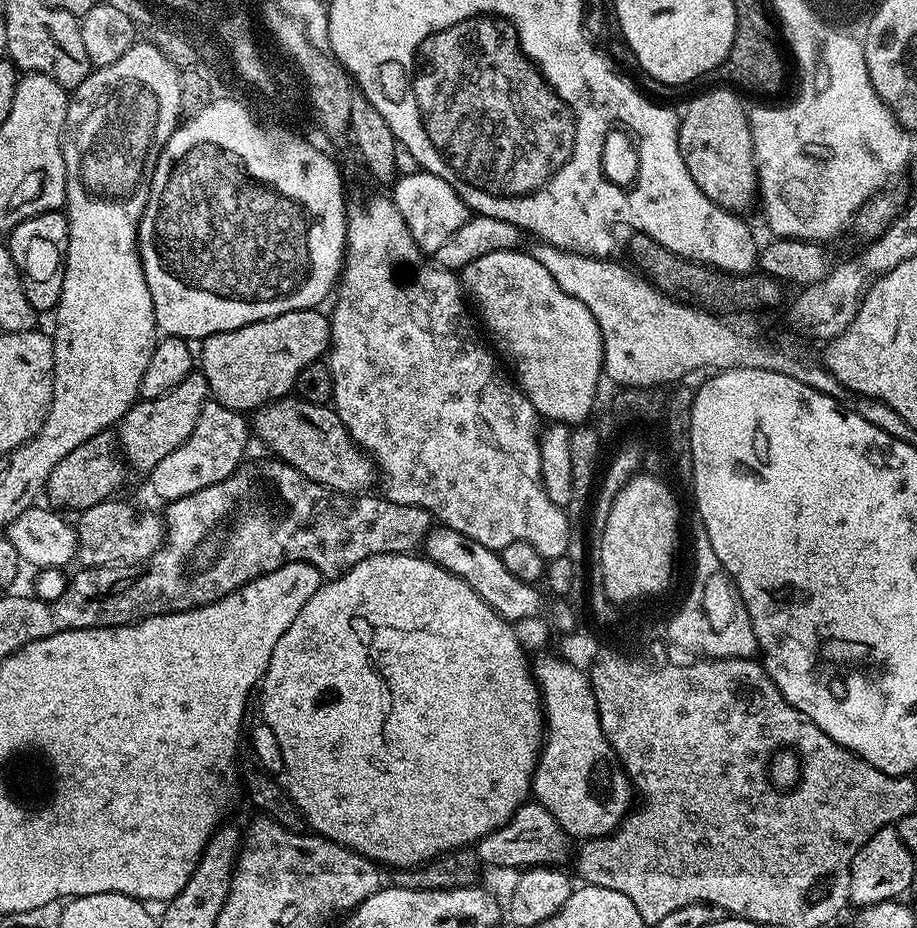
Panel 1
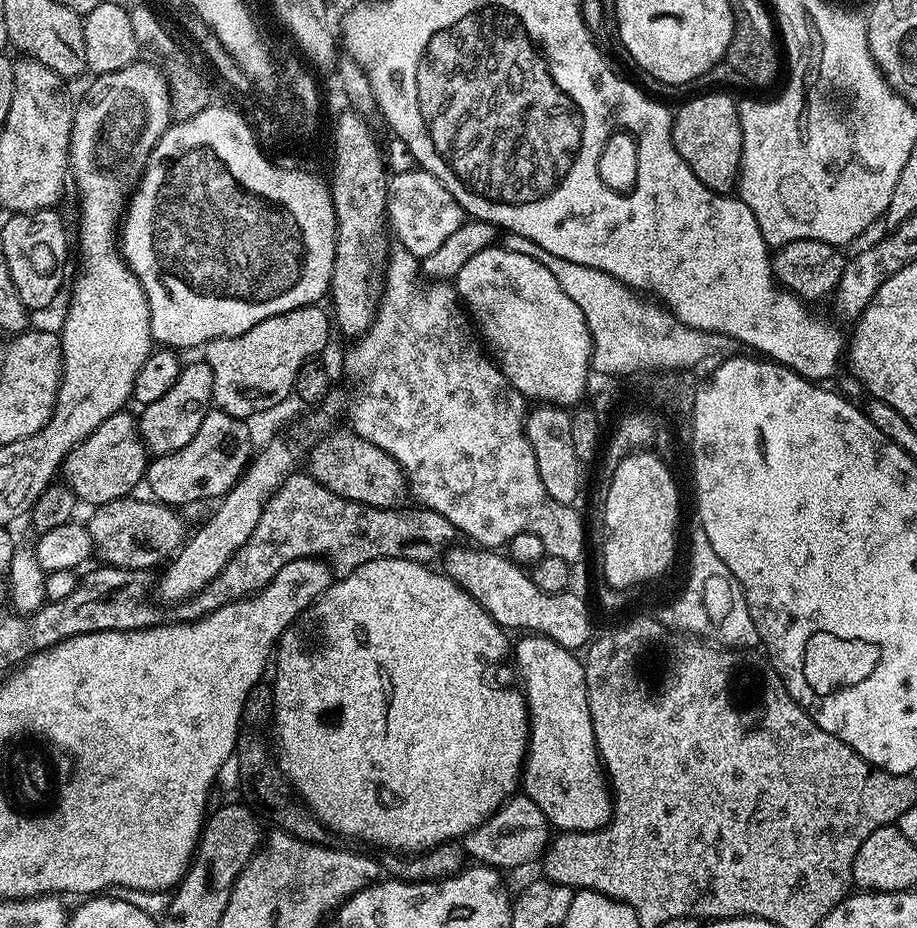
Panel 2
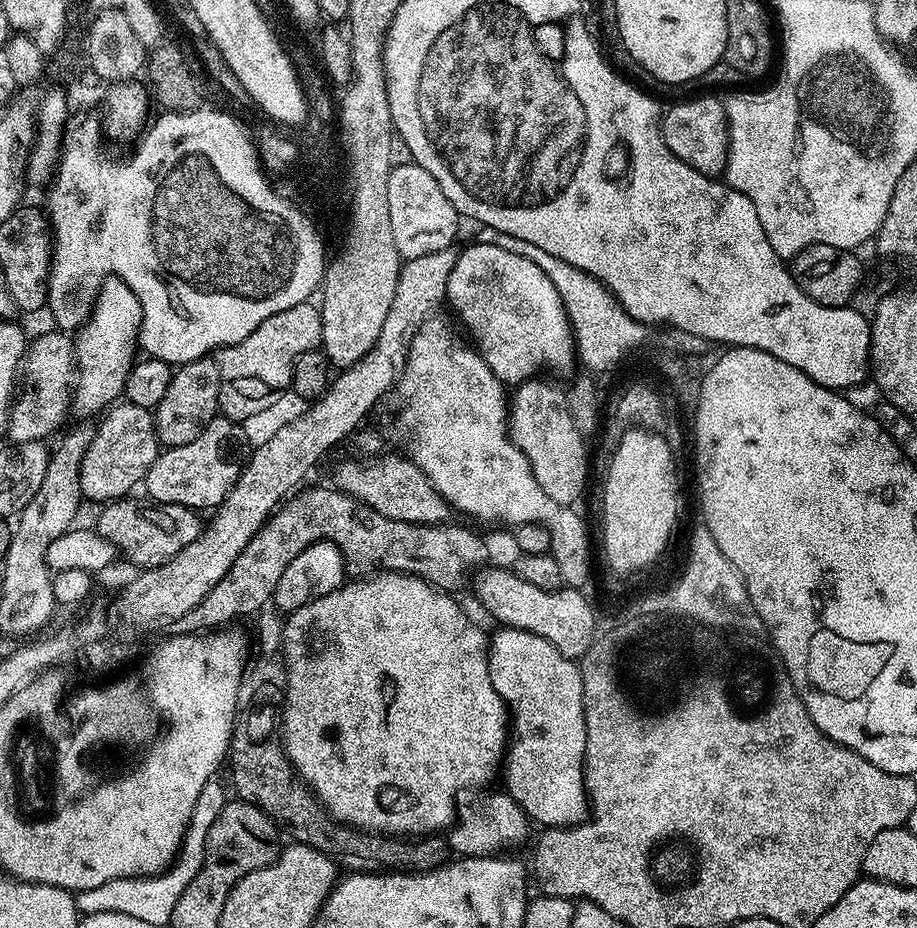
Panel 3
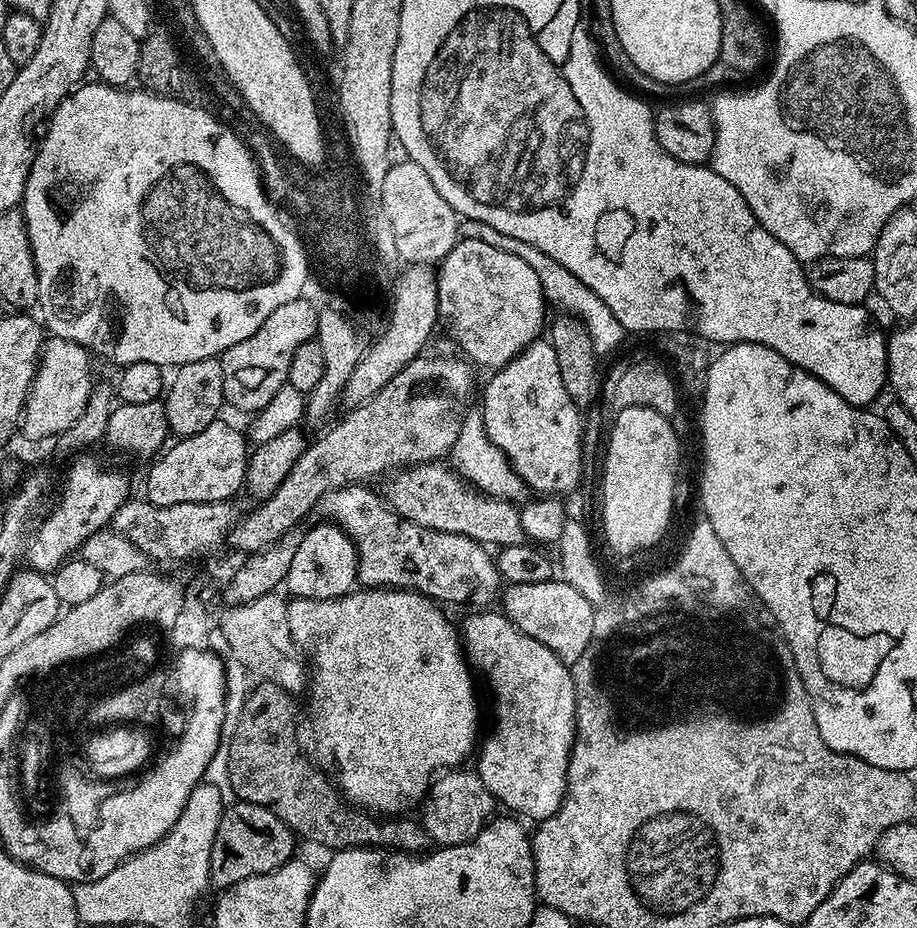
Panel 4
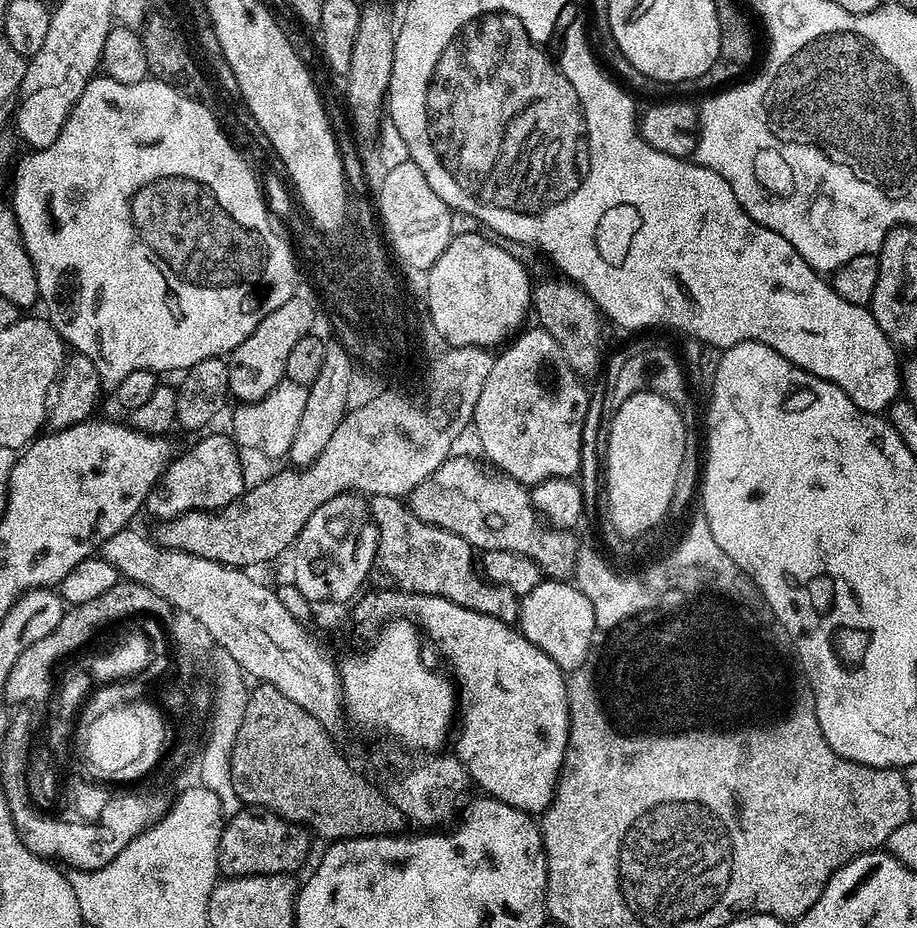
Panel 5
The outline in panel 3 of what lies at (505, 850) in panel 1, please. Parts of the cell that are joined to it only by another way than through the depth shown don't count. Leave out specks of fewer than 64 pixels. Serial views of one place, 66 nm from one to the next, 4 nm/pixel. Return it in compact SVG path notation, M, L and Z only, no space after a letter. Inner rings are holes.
M472 790L459 801L454 823L447 829L446 839L448 847L457 857L461 856L495 856L505 850L516 850L520 843L528 836L530 821L527 813L514 798L510 798L503 790L488 792L492 790Z

